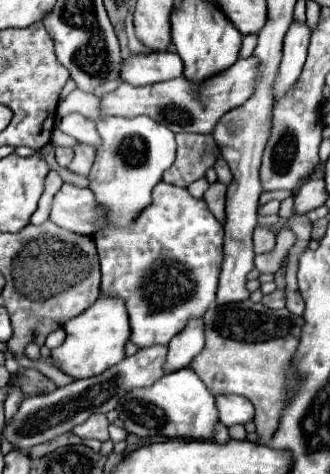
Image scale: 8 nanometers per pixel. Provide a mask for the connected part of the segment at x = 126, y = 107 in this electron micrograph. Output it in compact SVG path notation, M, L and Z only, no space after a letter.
M251 55L247 59L239 59L233 67L203 81L201 85L191 85L183 77L145 85L145 87L133 87L129 83L121 83L115 91L105 93L99 99L99 111L101 115L127 117L127 119L137 117L137 115L147 115L163 123L165 127L169 127L173 133L181 133L181 131L211 133L221 115L243 105L255 93L257 77L259 77L259 59Z

